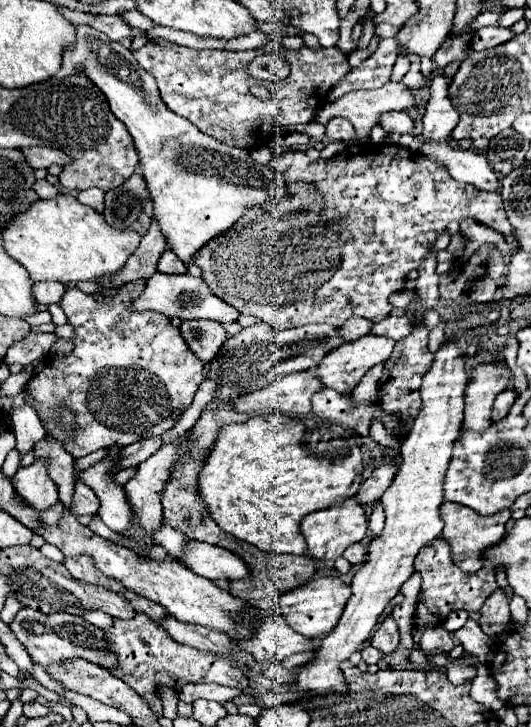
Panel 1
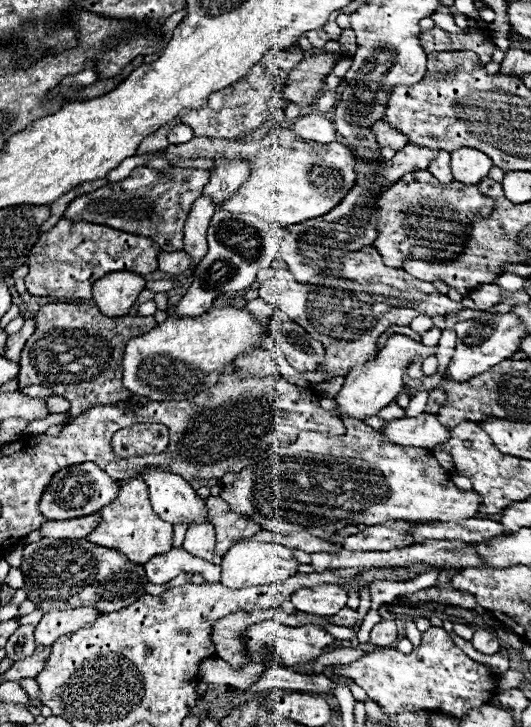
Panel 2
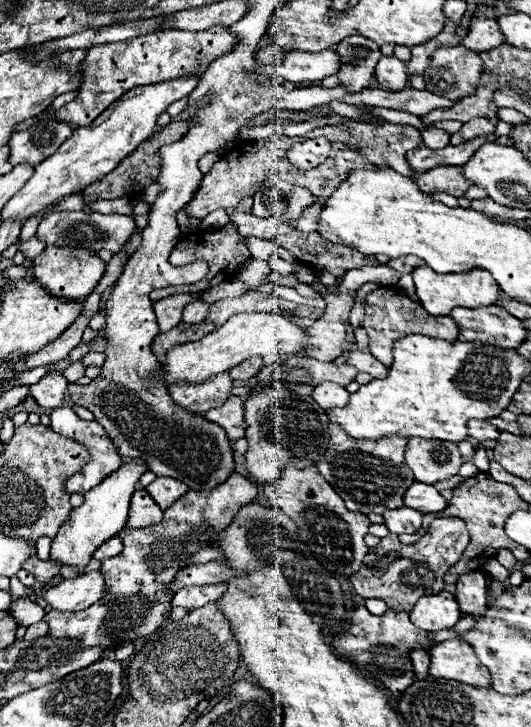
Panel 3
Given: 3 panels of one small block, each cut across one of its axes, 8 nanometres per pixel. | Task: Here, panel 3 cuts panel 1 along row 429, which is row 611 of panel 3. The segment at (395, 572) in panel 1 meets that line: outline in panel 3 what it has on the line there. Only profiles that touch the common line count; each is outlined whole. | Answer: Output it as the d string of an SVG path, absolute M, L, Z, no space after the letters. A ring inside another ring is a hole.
M446 590L434 596L422 596L410 612L410 620L416 624L418 630L424 632L452 628L460 620L460 616L462 612L454 594Z

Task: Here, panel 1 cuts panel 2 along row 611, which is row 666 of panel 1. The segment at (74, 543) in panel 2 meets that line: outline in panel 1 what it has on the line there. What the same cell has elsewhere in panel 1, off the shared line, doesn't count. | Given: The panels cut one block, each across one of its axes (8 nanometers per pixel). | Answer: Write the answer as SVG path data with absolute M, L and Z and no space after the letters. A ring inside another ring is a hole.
M22 608L14 616L10 630L22 642L22 646L28 650L30 658L36 664L40 664L42 668L50 668L52 664L60 664L60 660L72 660L76 656L80 656L92 664L100 664L102 668L106 668L110 672L112 672L112 668L116 668L116 654L112 654L112 650L106 646L104 630L86 622L82 616L72 616L68 612L42 614L32 608Z

